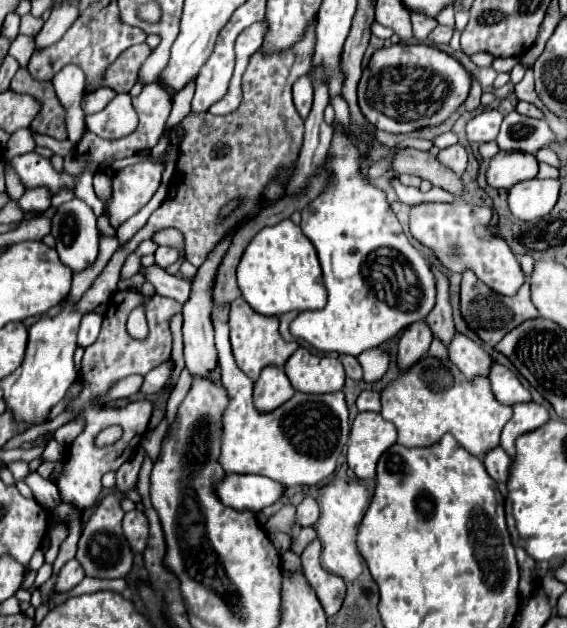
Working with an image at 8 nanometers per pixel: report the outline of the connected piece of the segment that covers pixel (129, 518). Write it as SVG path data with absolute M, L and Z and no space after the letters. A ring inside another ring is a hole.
M132 510L132 512L124 514L122 530L124 530L124 536L126 536L132 552L142 552L146 548L148 520L140 510Z

